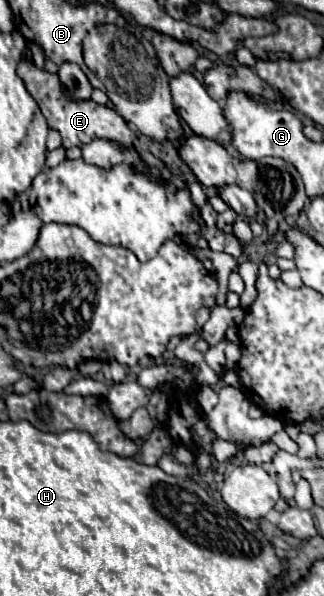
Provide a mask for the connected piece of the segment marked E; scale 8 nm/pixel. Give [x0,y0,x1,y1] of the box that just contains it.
[18,59,134,147]

